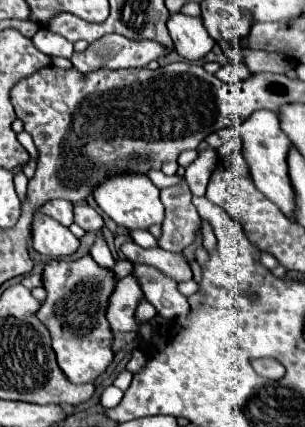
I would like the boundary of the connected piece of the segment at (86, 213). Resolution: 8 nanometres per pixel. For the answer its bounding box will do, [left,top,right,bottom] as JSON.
[75,205,103,231]

